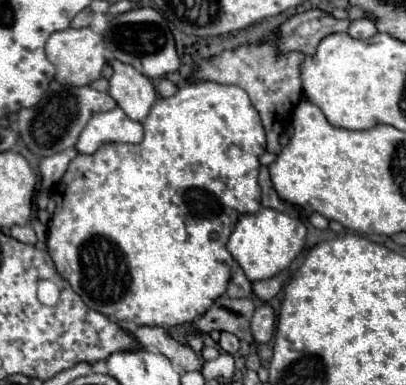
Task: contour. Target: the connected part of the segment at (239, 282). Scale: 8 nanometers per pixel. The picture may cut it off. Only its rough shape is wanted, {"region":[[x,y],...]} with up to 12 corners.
{"region":[[238,267],[226,291],[228,297],[252,295],[252,281]]}

